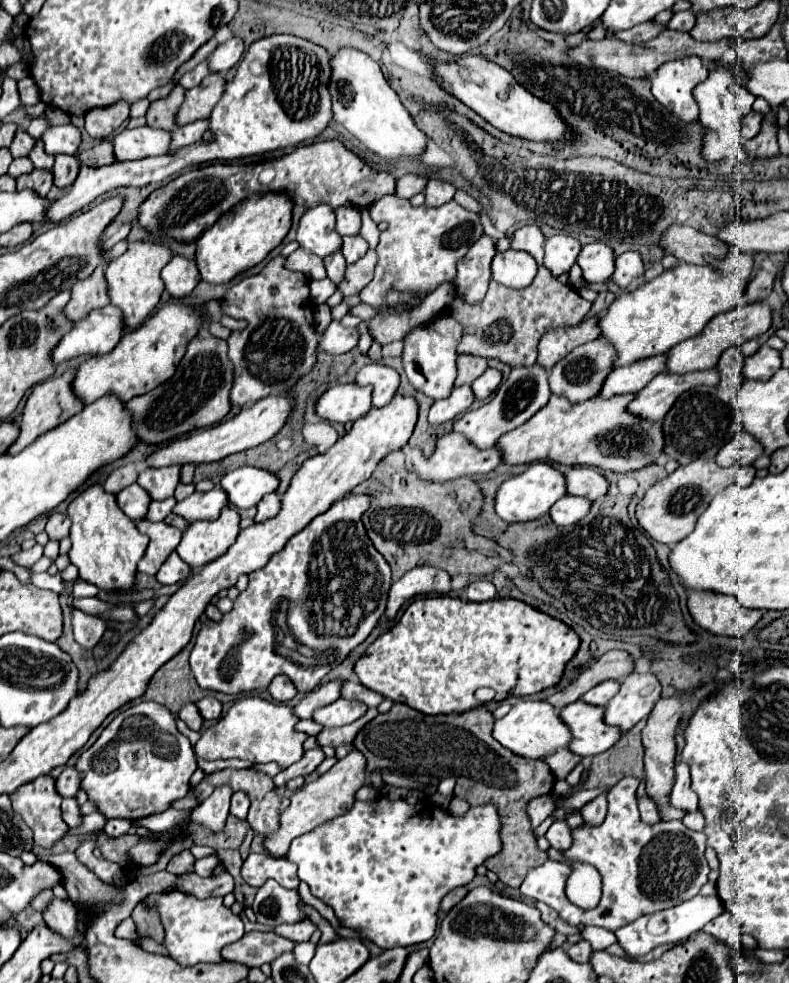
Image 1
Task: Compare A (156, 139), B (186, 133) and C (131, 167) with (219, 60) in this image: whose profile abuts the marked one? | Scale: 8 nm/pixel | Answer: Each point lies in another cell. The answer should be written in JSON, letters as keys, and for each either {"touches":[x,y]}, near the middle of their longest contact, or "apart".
{"A":"apart","B":"apart","C":{"touches":[240,59]}}

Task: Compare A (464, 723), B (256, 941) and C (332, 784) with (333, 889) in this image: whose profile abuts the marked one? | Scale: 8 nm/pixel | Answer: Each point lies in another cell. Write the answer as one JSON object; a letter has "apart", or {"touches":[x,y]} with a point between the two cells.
{"A":{"touches":[499,829]},"B":"apart","C":{"touches":[318,826]}}

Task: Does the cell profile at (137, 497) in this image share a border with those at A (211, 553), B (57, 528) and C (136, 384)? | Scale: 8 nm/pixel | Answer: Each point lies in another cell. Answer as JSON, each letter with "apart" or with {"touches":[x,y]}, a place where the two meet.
{"A":"apart","B":"apart","C":"apart"}

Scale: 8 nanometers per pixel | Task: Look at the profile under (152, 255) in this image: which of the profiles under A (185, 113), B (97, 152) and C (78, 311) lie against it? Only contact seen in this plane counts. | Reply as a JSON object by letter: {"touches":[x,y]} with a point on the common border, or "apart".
{"A":"apart","B":"apart","C":{"touches":[106,285]}}

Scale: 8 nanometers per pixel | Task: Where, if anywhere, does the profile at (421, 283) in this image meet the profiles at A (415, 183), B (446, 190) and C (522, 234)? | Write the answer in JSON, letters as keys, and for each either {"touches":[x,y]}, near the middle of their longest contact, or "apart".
{"A":{"touches":[401,197]},"B":{"touches":[439,205]},"C":"apart"}

